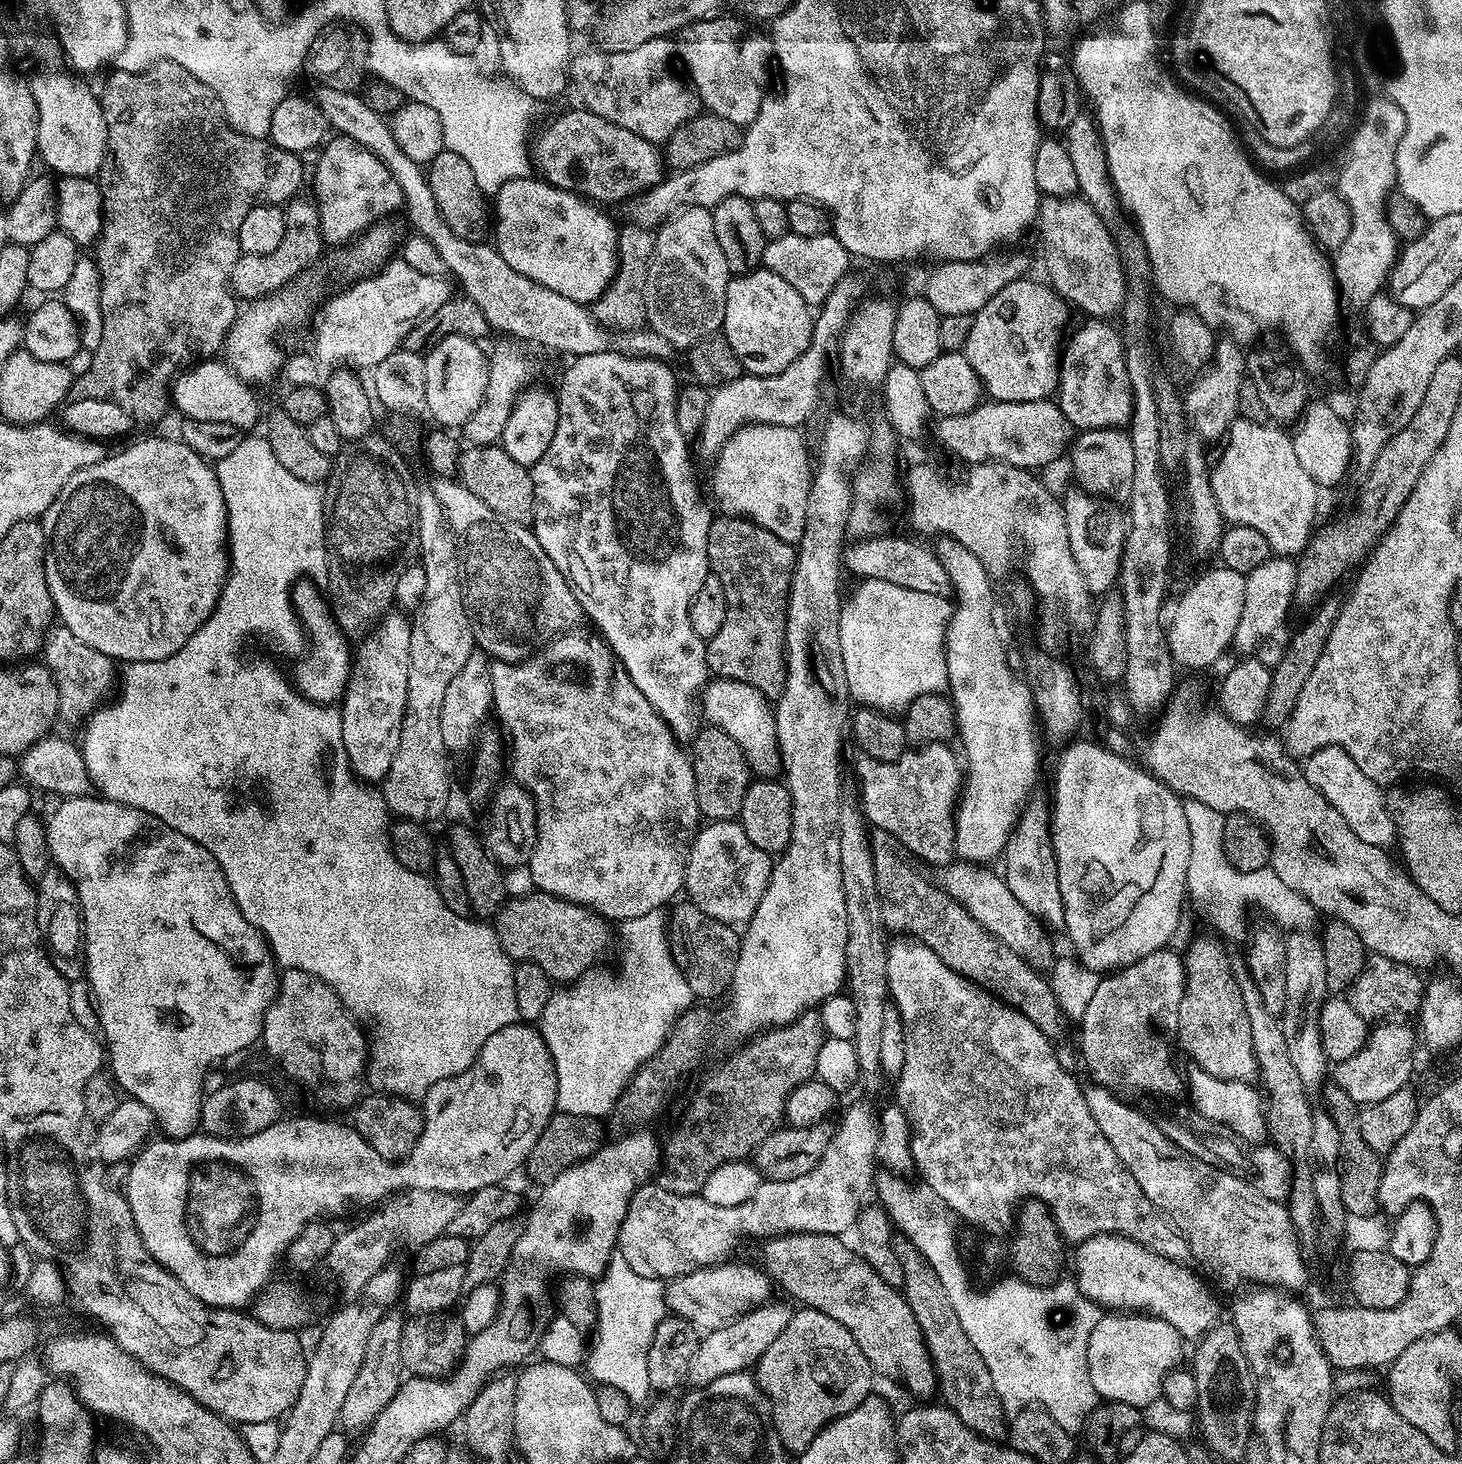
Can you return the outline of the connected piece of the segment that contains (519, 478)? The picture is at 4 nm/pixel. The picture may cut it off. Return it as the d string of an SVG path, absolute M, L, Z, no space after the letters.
M472 444L460 453L458 479L470 490L470 494L478 494L494 514L507 520L527 521L534 511L532 499L532 474L523 468L506 450L496 444Z

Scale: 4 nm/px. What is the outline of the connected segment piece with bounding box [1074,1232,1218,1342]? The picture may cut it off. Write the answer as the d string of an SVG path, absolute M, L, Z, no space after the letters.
M1098 1232L1079 1241L1075 1248L1074 1283L1087 1300L1099 1304L1101 1309L1135 1310L1156 1316L1170 1322L1185 1341L1191 1342L1199 1341L1217 1323L1216 1300L1207 1288L1209 1285L1190 1269L1183 1268L1179 1259L1164 1256L1129 1236L1115 1232Z

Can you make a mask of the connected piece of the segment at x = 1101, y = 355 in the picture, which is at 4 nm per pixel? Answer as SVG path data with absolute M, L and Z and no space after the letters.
M1088 318L1072 336L1058 364L1058 403L1076 430L1123 429L1132 417L1133 393L1124 361L1120 333L1104 318Z

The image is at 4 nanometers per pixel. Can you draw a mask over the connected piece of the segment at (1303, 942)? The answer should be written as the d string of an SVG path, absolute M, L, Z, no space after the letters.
M1292 930L1283 937L1286 986L1282 997L1284 1016L1282 1012L1279 1017L1280 1029L1286 1038L1290 1063L1294 1065L1298 1078L1302 1078L1302 1086L1306 1090L1319 1089L1325 1079L1323 1076L1330 1072L1330 1061L1320 1037L1320 1007L1329 999L1330 989L1326 982L1324 941L1314 933L1312 930Z

